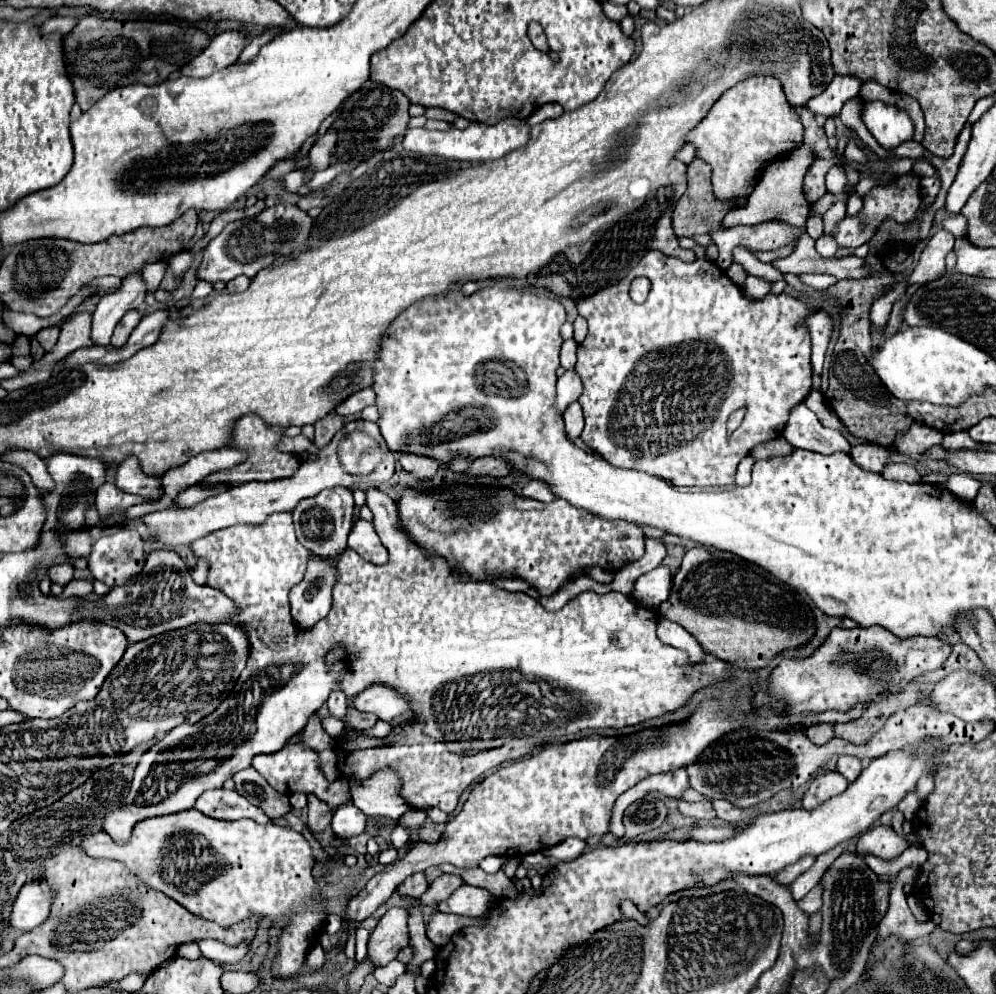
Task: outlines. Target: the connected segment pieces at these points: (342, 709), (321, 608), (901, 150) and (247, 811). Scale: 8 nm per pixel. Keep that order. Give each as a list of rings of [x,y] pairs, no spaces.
[[[335,691],[335,693],[331,693],[331,697],[327,701],[327,707],[329,707],[331,717],[343,721],[345,713],[347,713],[347,697],[341,691]]]
[[[309,559],[305,577],[289,591],[291,617],[295,627],[311,629],[317,621],[327,617],[331,609],[331,589],[335,585],[337,571],[323,559]]]
[[[905,141],[901,143],[897,149],[893,149],[891,153],[895,157],[911,157],[911,159],[921,159],[921,153],[923,153],[923,145],[917,143],[917,141]]]
[[[227,789],[205,791],[197,799],[195,809],[199,809],[203,815],[213,817],[213,819],[237,821],[237,819],[247,817],[247,819],[253,819],[255,823],[269,823],[267,815],[263,815],[263,811],[259,811],[259,807],[251,805],[237,791],[227,791]]]

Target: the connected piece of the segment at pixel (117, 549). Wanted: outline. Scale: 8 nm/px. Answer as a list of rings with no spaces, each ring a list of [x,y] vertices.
[[[121,529],[95,543],[89,557],[89,571],[97,581],[115,587],[133,581],[143,571],[145,559],[147,553],[141,535],[135,529]]]

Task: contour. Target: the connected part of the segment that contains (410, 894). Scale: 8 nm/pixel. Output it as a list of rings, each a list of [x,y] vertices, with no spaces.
[[[415,873],[415,875],[407,877],[407,879],[397,887],[397,891],[399,891],[401,897],[407,897],[407,899],[419,899],[419,897],[427,891],[425,875],[423,875],[423,873]]]

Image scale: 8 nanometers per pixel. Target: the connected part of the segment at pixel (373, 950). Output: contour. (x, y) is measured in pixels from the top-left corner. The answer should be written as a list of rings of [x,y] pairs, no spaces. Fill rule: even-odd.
[[[389,909],[385,917],[377,923],[375,931],[367,943],[367,959],[377,967],[385,967],[389,961],[397,957],[397,953],[409,945],[409,929],[407,929],[407,913],[405,909]]]

